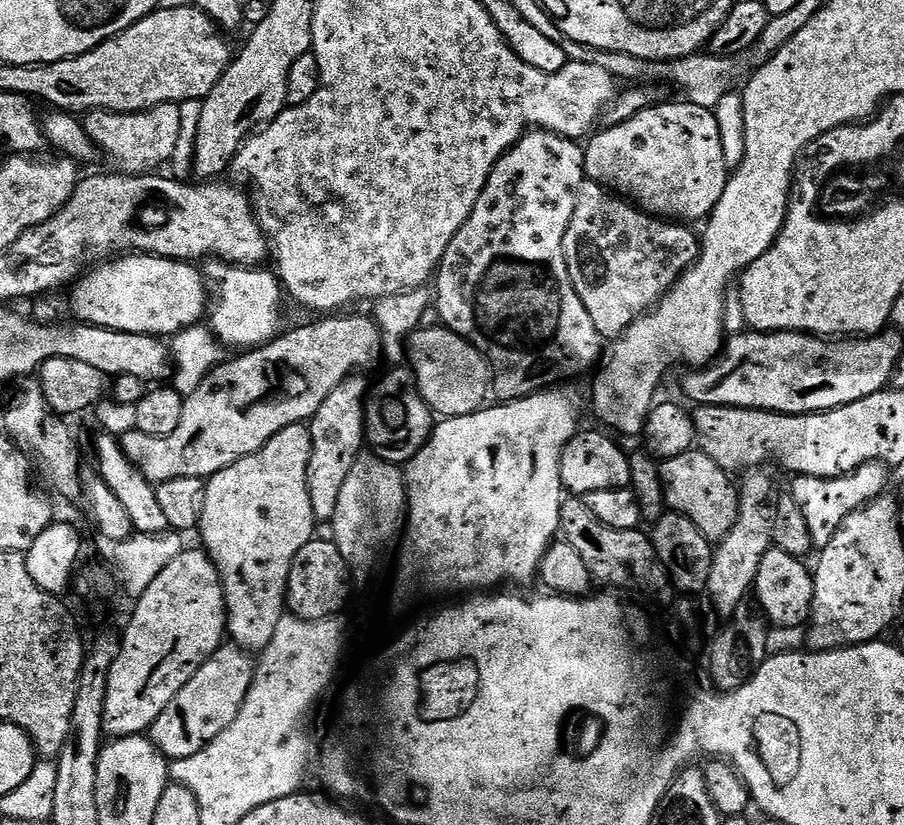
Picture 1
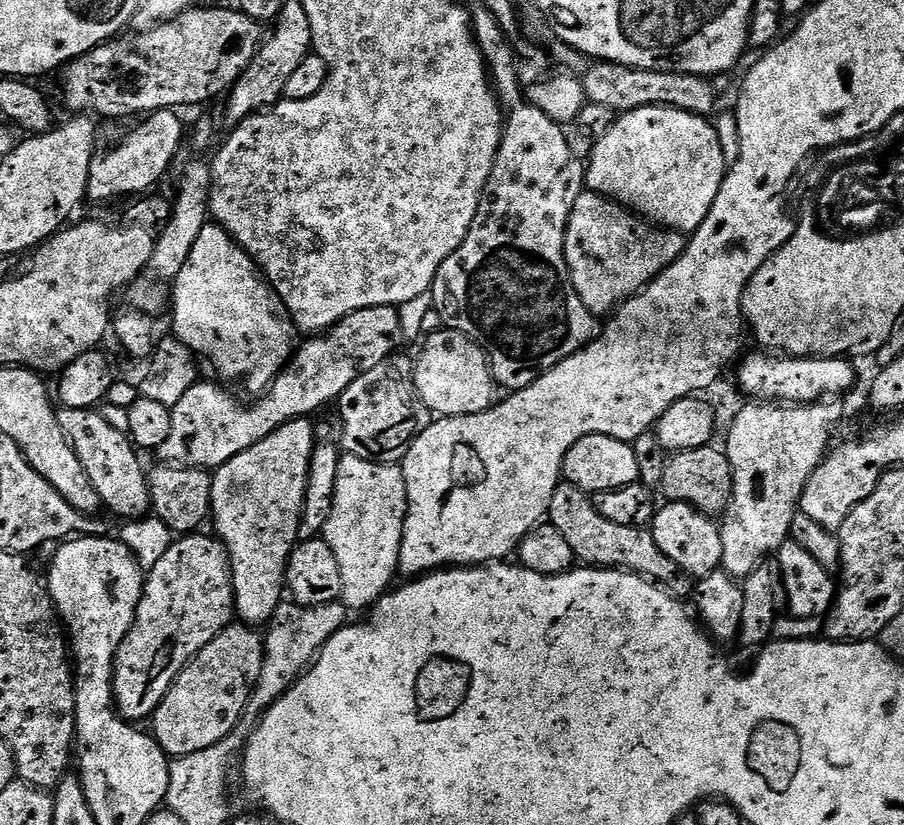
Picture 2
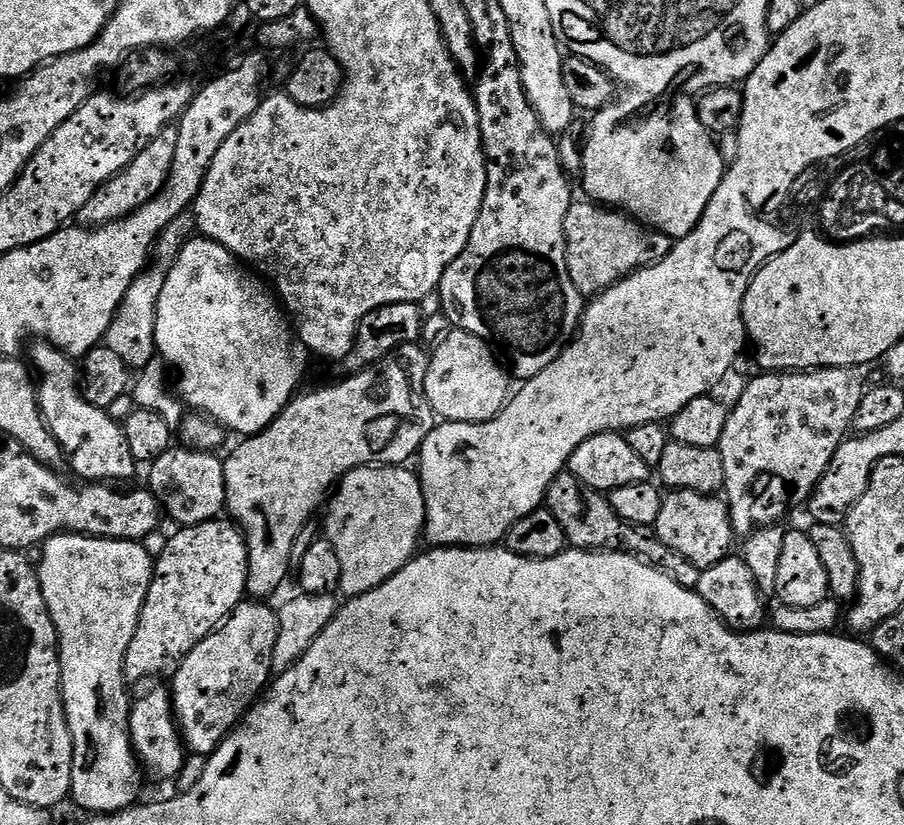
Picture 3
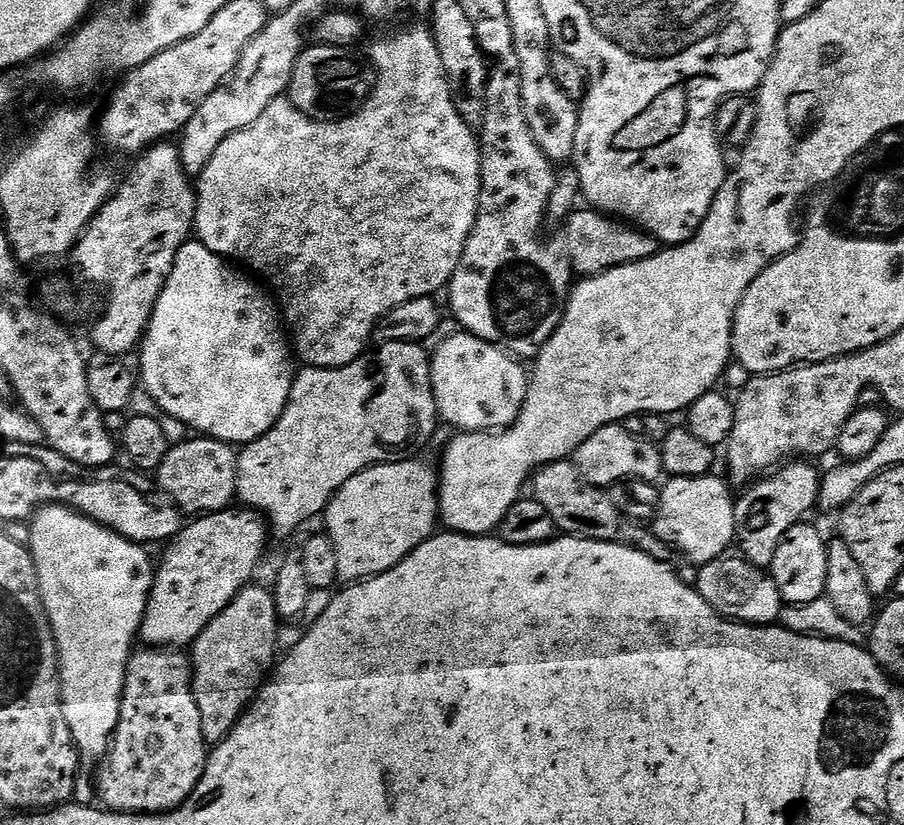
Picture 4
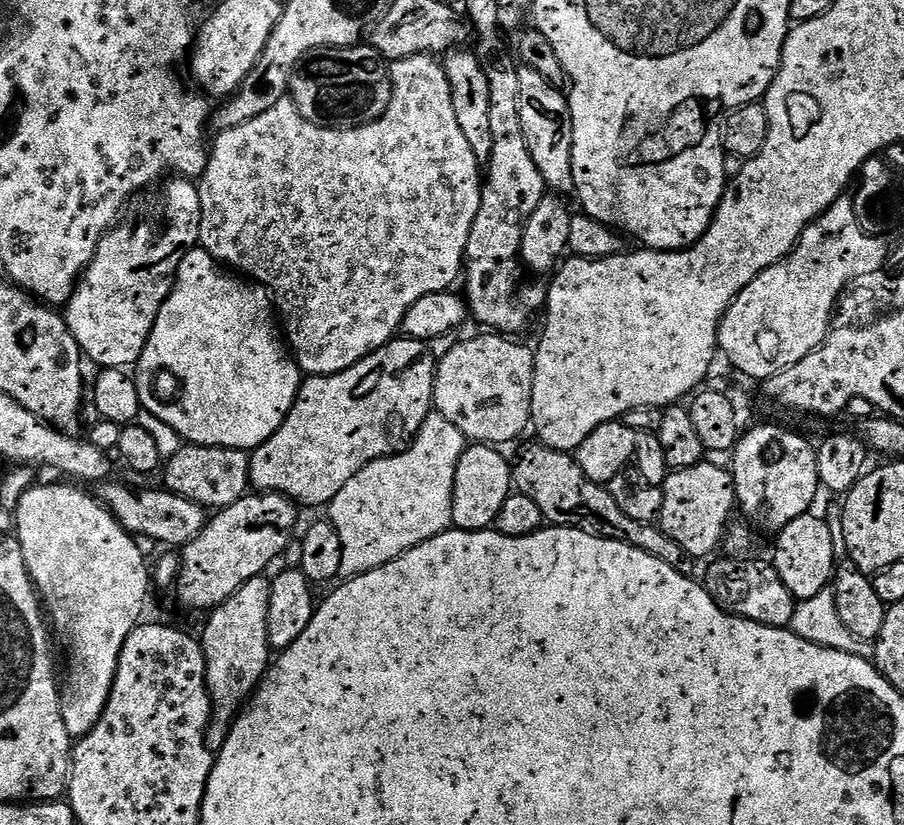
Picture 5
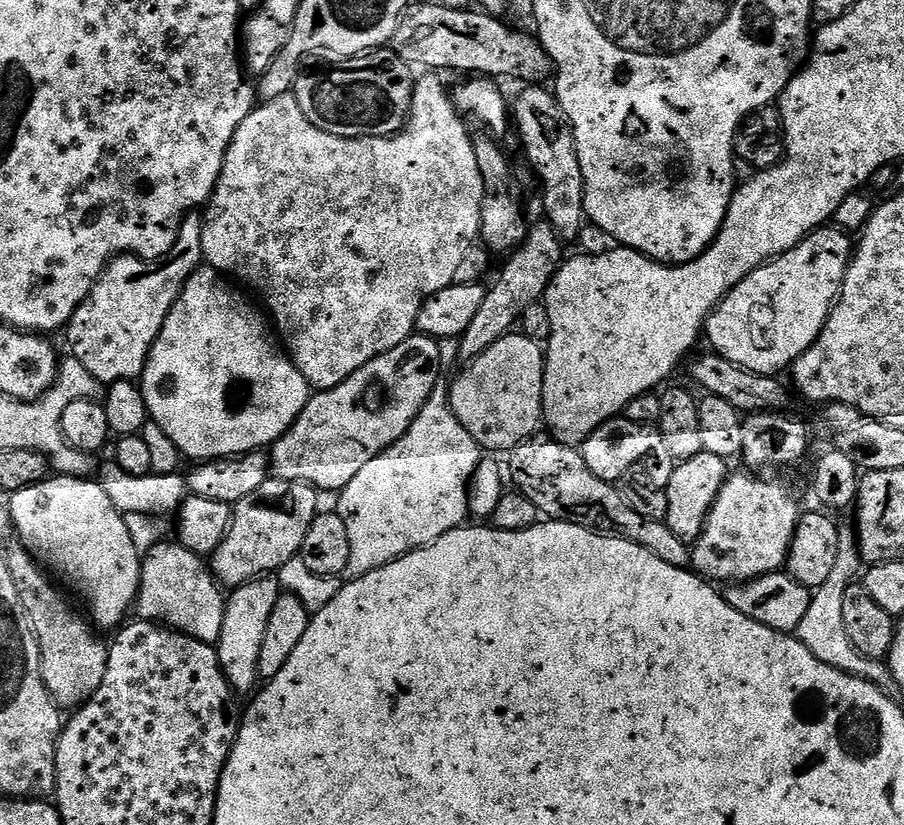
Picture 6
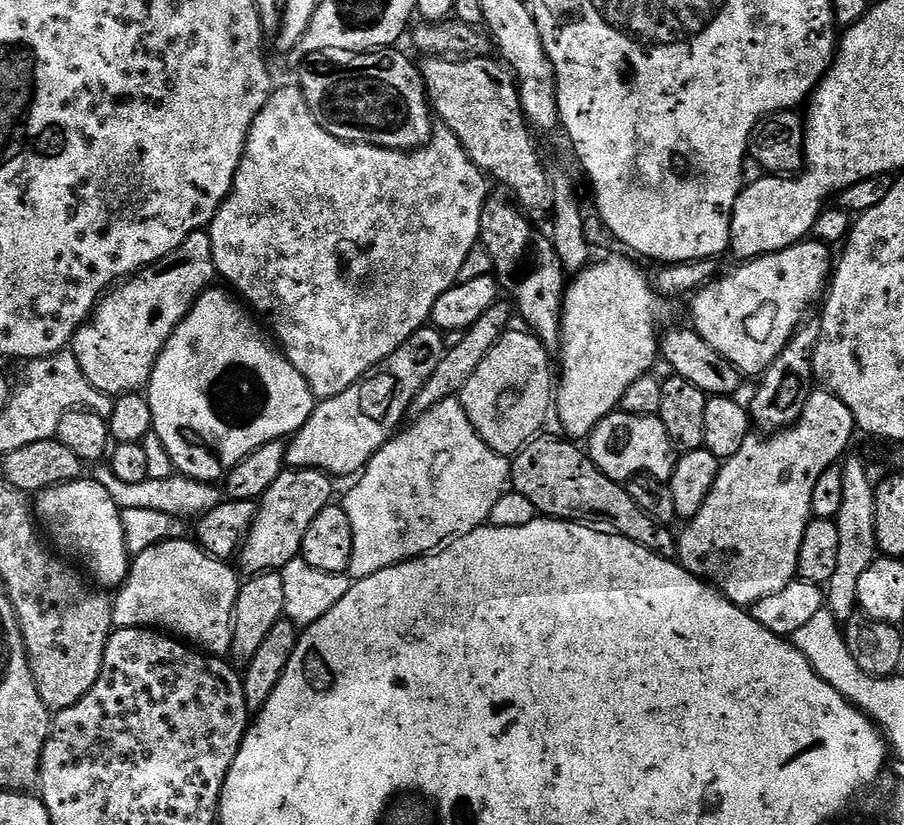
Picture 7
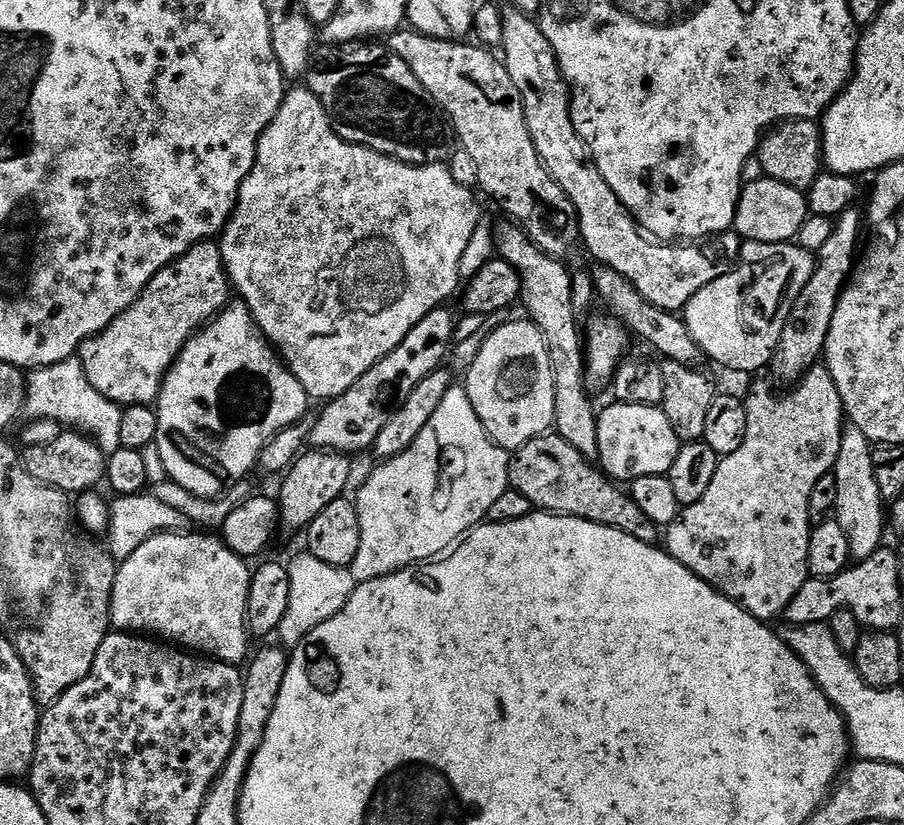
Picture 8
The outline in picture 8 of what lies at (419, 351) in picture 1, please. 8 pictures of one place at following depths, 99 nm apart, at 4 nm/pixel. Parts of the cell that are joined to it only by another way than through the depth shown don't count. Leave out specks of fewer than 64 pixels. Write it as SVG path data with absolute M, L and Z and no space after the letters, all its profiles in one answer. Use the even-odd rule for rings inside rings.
M519 318L496 328L480 344L472 365L468 368L468 377L462 380L462 386L468 391L470 406L474 406L474 414L478 414L478 422L486 430L492 443L503 448L509 454L515 454L519 448L526 446L539 436L549 435L556 422L554 410L554 370L550 366L550 354L546 350L546 342L531 320Z

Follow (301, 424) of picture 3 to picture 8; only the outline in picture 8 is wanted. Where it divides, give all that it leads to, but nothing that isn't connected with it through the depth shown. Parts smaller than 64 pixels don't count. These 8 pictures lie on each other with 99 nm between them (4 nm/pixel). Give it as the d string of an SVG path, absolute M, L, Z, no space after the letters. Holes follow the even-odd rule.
M447 307L435 308L386 358L382 358L346 394L337 396L336 399L327 401L320 412L320 417L316 420L316 425L310 428L310 444L313 449L327 450L341 454L353 454L371 449L372 443L378 438L378 430L386 426L386 418L403 404L404 399L414 390L422 378L426 378L430 373L445 363L444 355L448 352L448 347L452 344L452 335L456 332L456 324L452 321L452 316L448 313Z

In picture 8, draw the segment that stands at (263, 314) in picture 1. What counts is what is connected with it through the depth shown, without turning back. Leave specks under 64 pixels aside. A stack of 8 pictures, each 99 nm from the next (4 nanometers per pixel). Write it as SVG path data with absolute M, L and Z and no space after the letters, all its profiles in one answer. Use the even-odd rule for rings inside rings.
M232 302L216 313L199 332L196 332L181 348L178 358L173 362L171 370L164 376L164 385L160 388L160 397L154 405L158 418L158 430L156 431L156 446L161 455L162 466L165 467L167 479L174 481L182 490L188 490L190 494L196 494L198 498L210 498L215 500L227 492L233 484L241 483L251 468L257 467L260 452L264 449L264 443L274 438L282 430L286 430L292 424L300 424L303 421L304 411L310 405L310 397L306 390L302 390L302 382L294 378L294 374L288 369L287 364L280 359L275 348L268 343L260 329L256 326L256 320L250 314L250 310L243 302Z

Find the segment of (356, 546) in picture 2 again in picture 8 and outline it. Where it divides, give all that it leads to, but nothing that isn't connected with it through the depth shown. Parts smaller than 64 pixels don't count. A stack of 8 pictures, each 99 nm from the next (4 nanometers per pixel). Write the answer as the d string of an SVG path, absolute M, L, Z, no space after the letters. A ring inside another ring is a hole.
M454 386L438 402L434 418L426 422L422 434L402 454L377 463L376 469L364 480L360 493L354 496L356 517L360 527L358 554L351 566L353 580L373 580L394 574L413 564L423 564L443 557L461 538L468 535L477 524L487 521L490 506L510 491L508 483L509 453L493 444L486 434L474 406L470 406L468 391Z

